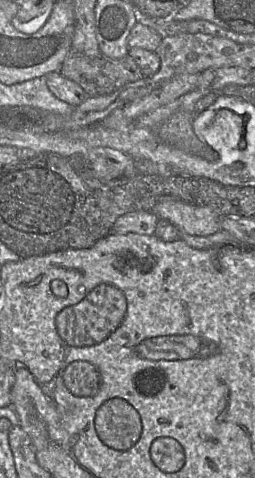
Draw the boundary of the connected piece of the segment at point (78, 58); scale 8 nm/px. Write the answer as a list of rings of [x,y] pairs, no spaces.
[[[72,47],[59,72],[79,84],[89,96],[111,94],[144,77],[130,55],[121,59],[111,59],[104,55],[89,57]]]

